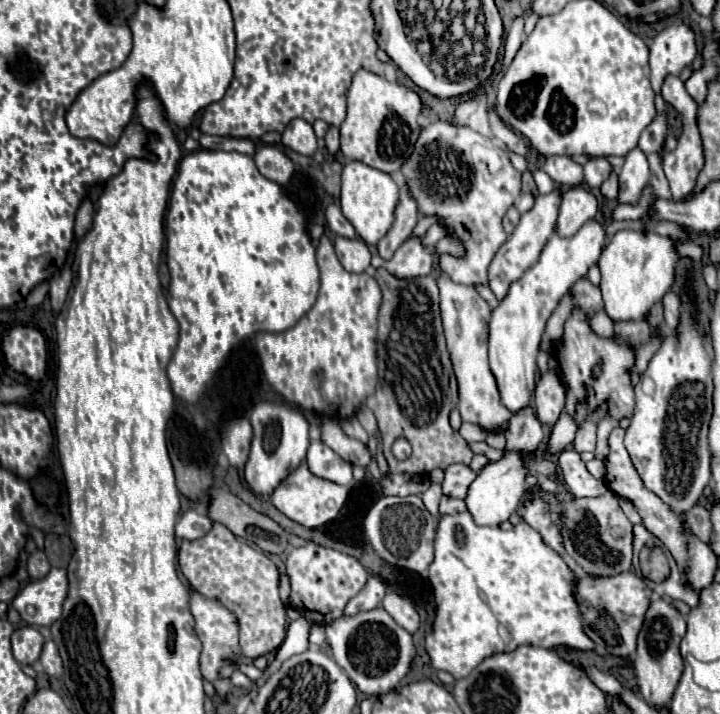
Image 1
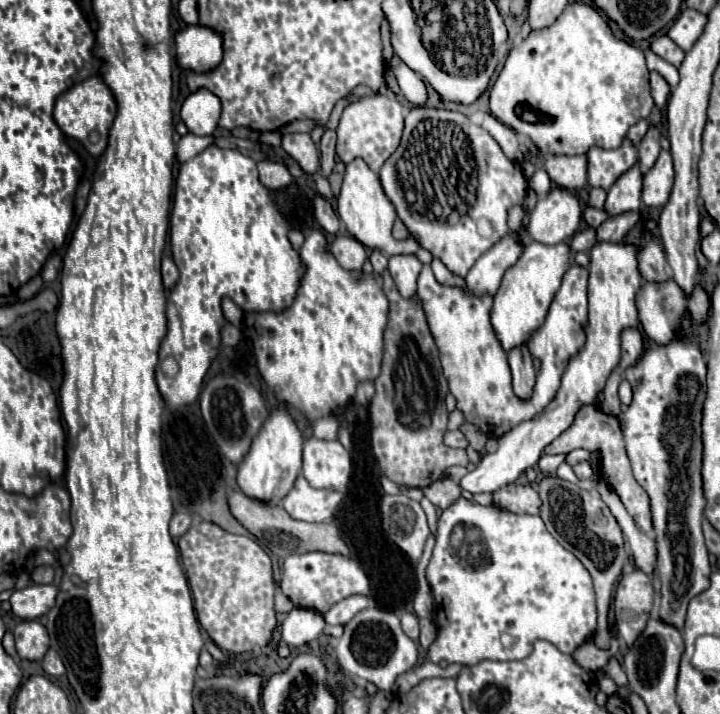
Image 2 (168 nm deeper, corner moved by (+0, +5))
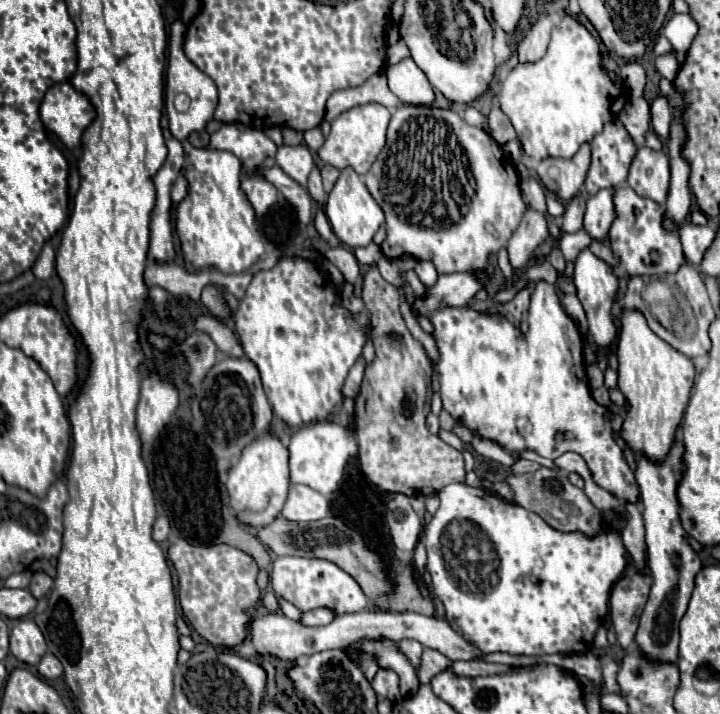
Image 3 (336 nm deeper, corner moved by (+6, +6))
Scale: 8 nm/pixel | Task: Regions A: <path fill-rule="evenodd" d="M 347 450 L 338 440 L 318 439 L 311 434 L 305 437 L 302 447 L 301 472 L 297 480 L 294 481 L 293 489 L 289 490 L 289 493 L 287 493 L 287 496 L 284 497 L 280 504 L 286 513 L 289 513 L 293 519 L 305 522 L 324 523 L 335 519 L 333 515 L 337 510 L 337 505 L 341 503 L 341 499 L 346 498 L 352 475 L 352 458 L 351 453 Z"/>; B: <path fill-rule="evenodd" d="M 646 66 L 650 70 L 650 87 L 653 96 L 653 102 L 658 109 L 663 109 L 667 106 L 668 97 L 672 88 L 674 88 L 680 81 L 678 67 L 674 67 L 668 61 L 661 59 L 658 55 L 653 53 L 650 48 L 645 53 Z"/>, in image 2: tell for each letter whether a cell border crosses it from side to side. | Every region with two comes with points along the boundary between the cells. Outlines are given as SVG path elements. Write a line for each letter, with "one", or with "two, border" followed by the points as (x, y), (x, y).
A: two, border (300, 474), (315, 488), (335, 489), (345, 495)
B: two, border (651, 73), (653, 71), (659, 73), (671, 88)

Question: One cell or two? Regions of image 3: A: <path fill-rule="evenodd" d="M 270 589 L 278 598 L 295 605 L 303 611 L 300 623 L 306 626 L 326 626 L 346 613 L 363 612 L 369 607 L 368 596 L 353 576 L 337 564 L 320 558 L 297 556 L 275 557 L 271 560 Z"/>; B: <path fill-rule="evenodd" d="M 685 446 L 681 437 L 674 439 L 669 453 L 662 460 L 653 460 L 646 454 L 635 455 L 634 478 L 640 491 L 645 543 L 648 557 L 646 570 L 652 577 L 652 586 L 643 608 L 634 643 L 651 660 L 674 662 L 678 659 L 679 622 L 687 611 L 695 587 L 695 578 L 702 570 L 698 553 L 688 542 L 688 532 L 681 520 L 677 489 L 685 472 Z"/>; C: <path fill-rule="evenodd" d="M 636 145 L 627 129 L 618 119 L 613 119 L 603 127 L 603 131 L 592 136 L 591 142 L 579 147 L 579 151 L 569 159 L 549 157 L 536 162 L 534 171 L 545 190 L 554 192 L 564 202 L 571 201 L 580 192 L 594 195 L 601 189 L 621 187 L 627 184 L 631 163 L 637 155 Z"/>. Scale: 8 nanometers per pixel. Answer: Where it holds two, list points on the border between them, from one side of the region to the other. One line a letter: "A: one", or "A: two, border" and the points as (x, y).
A: two, border (304, 613), (315, 607), (325, 606), (330, 607), (338, 614)
B: one
C: two, border (590, 143), (590, 161), (584, 177), (583, 191)

